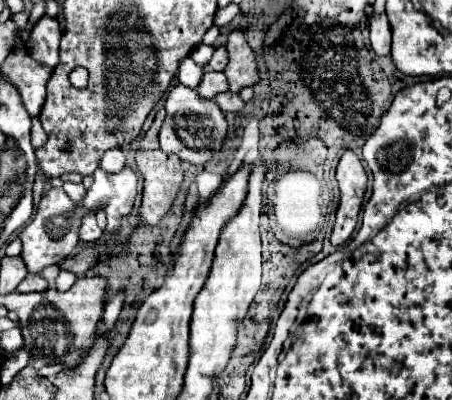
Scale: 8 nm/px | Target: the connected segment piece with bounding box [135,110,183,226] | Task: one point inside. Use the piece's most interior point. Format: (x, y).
(163, 173)

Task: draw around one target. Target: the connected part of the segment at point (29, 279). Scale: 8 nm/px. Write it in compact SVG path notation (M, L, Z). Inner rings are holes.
M27 274L25 280L17 286L17 292L43 292L47 288L47 280L41 274Z

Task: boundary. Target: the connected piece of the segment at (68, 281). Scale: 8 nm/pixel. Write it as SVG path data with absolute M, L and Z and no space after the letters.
M61 270L61 274L57 276L57 290L69 290L75 280L77 280L77 276L73 272Z

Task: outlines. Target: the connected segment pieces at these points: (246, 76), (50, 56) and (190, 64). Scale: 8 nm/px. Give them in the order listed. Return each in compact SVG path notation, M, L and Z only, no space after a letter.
M241 28L231 30L225 48L229 52L229 62L223 72L229 80L229 90L239 92L243 86L253 86L259 80L259 74L253 50L247 44L245 30Z
M41 16L35 22L31 36L27 40L27 50L31 58L47 68L55 68L59 60L59 38L59 22L51 16Z
M185 58L181 62L181 68L179 68L179 74L177 74L179 82L189 86L189 88L197 88L201 78L203 78L203 68L199 64L195 64L191 58Z

